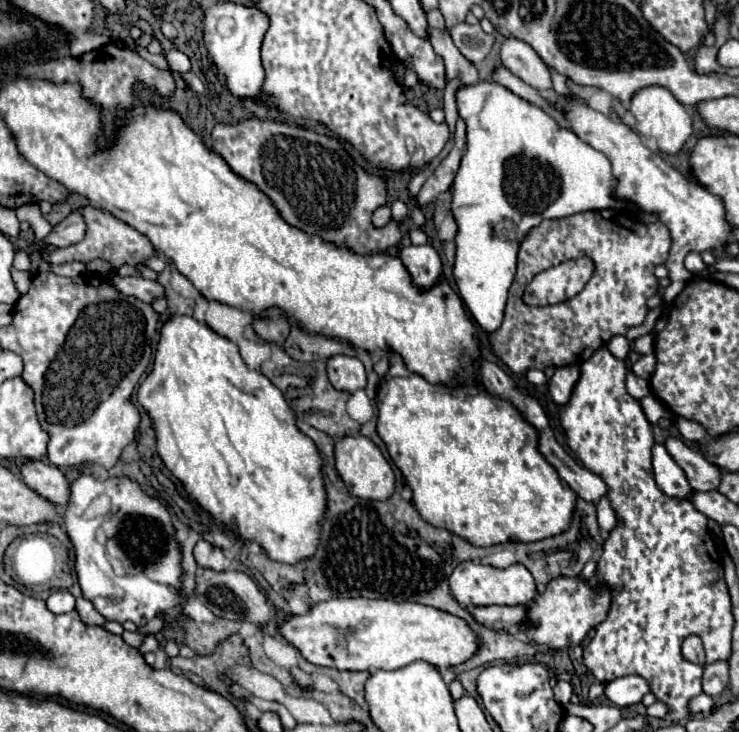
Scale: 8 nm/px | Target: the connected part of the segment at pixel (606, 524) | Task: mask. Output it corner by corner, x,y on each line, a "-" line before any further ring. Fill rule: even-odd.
602,497
600,503
596,505
598,509
598,523
600,523
600,529
610,533
612,527
616,527
616,513
612,511
612,505
608,501
608,497

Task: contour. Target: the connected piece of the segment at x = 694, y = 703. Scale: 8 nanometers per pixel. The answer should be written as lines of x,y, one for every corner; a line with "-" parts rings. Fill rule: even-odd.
700,693
700,695
696,695
696,697
692,697
692,699
688,701
688,709
690,709
694,715
698,715
698,713
708,715
708,713
712,713
712,709
714,709
714,699
712,699
710,695
706,695
706,693

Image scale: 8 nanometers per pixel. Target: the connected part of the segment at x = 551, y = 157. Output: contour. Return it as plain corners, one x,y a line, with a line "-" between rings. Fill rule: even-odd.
498,83
466,85
456,91
456,101
460,117
466,121
466,153
452,185
452,213
458,223
454,281
462,301
480,327
484,331
496,331
502,323
506,295
516,275
516,253
522,237
544,219
560,219
582,211
614,209
624,203
612,195
616,181
610,171
610,161
570,129
560,127
540,107
524,101
-
480,207
490,209
482,215

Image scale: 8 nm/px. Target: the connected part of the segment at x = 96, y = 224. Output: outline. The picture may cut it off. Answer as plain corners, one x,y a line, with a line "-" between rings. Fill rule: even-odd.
84,207
82,215
84,215
86,225
88,225
86,239
76,243
76,245
56,249
54,253
48,253
48,259
44,259
46,263
62,265
62,263
68,263
68,261
88,263
92,259
104,259
106,263
110,263
112,267
118,269
122,265
144,265
150,257
156,255
156,249
154,249
154,245
150,243
150,239
146,235
138,233
134,227
130,227
128,223
116,219
114,215
104,213
102,209
94,209
94,207

